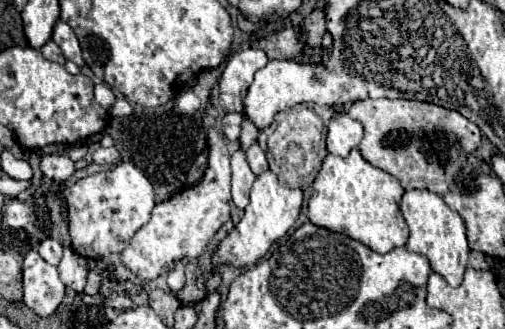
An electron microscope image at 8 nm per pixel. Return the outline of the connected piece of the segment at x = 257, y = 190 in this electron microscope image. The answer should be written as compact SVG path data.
M267 170L267 174L257 176L251 188L251 202L243 210L243 218L217 244L215 252L211 254L213 266L229 264L235 268L245 268L257 264L257 260L261 260L267 254L271 244L277 242L295 224L301 212L301 202L303 202L303 192L293 188L283 188L271 170Z

